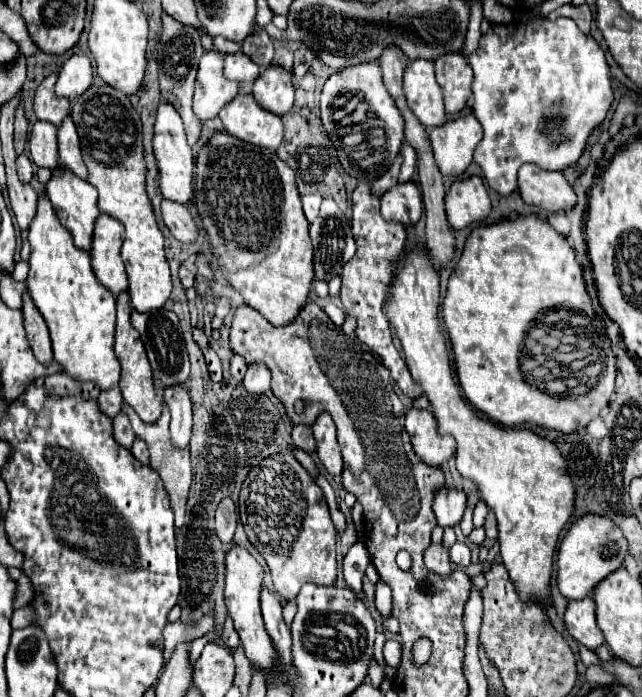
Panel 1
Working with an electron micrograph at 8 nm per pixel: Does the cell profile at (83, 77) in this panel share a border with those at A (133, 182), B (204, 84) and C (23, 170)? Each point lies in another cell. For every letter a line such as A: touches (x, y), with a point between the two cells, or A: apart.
A: touches (80, 94)
B: apart
C: apart

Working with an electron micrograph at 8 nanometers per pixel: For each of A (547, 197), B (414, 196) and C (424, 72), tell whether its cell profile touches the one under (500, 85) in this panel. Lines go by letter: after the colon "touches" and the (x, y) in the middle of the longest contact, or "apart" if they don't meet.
A: touches (538, 167)
B: apart
C: apart

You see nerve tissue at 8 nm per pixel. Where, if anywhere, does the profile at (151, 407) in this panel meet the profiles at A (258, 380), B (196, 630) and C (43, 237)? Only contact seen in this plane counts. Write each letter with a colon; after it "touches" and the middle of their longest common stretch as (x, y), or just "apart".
A: apart
B: apart
C: touches (113, 340)

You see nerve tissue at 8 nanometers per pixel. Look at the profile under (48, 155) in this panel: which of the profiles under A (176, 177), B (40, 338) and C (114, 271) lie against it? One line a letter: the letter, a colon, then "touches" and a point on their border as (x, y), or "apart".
A: apart
B: apart
C: apart

